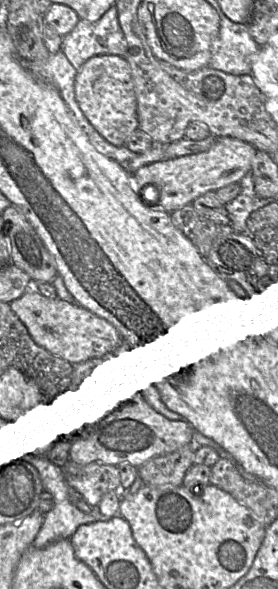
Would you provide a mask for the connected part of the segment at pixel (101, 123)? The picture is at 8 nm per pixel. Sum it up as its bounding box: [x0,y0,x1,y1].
[75,55,139,146]

